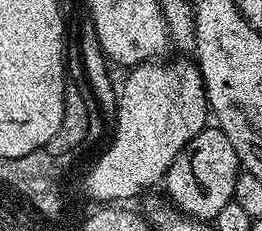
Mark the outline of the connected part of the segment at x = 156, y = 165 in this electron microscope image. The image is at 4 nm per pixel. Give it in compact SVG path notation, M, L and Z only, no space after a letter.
M179 56L176 62L168 60L152 60L143 62L139 66L130 67L126 71L127 79L123 86L118 87L118 102L116 104L115 135L107 146L107 151L91 166L85 181L85 194L96 198L99 204L115 204L118 198L135 198L142 190L150 188L154 182L164 181L167 169L173 160L197 136L197 132L209 125L209 107L207 93L203 87L203 78L199 74L199 67L194 61Z

